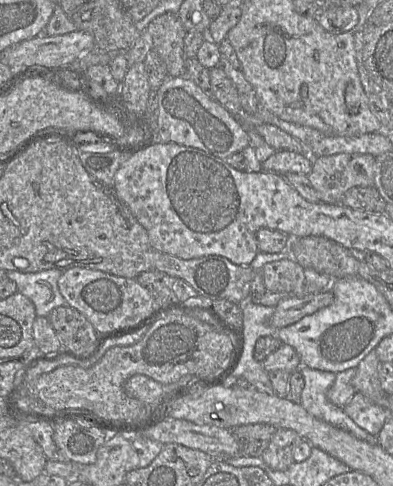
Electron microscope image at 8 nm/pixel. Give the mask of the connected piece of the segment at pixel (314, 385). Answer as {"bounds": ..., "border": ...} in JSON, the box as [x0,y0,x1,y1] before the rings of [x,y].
{"bounds":[300,367,376,443],"border":[[[300,367],[305,385],[301,393],[300,404],[315,418],[334,427],[351,433],[356,438],[376,443],[376,436],[359,427],[344,409],[332,404],[327,398],[327,391],[335,381],[336,374],[308,367]]]}

